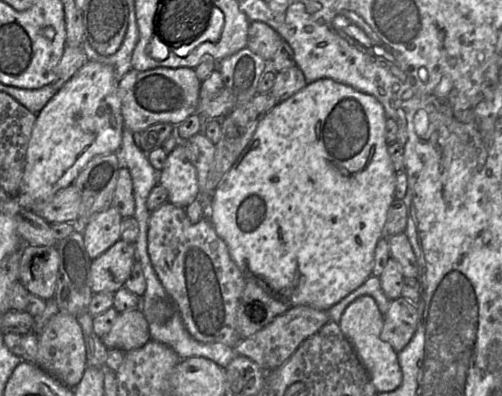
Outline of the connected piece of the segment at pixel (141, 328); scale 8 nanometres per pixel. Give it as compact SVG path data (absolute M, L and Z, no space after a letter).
M140 309L119 313L107 335L102 338L107 349L124 352L139 349L150 340L148 322Z

